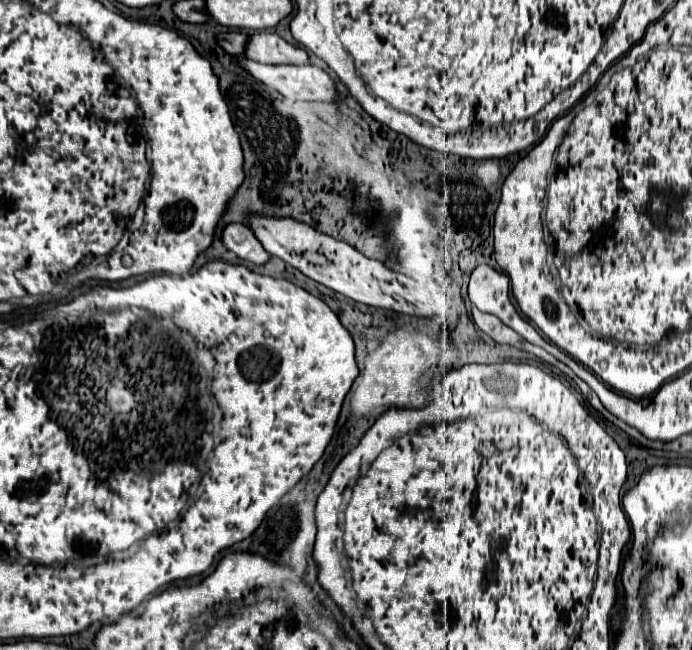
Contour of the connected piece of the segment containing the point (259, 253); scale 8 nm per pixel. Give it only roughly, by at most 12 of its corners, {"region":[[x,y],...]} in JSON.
{"region":[[227,225],[223,243],[239,259],[265,265],[271,255],[247,225]]}

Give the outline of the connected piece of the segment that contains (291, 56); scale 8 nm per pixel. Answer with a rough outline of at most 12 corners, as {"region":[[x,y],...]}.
{"region":[[253,33],[245,53],[265,65],[307,65],[277,33]]}

